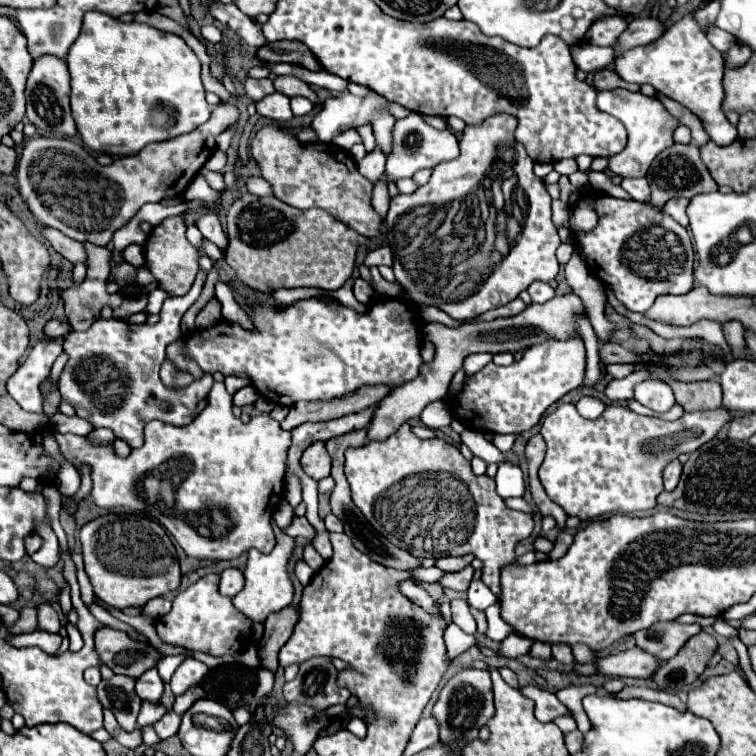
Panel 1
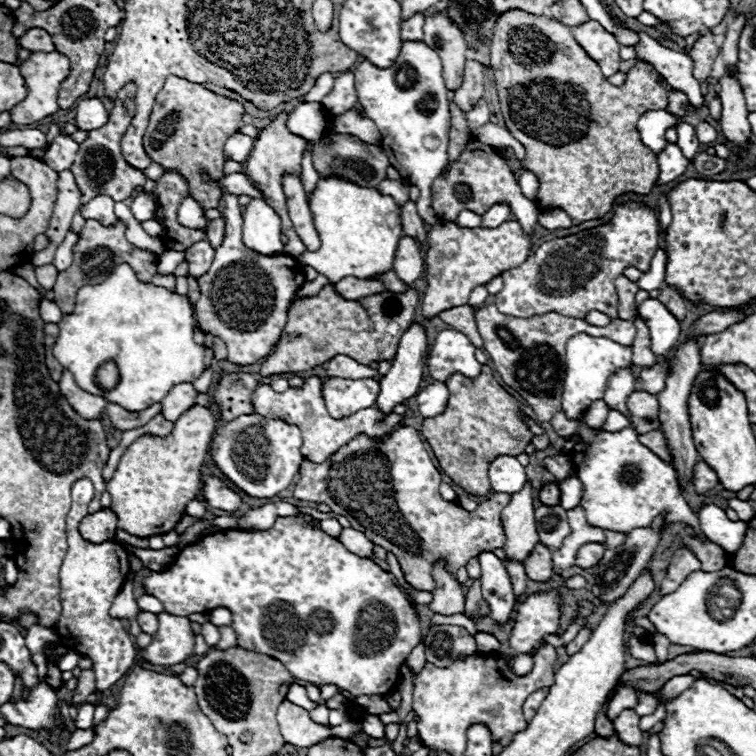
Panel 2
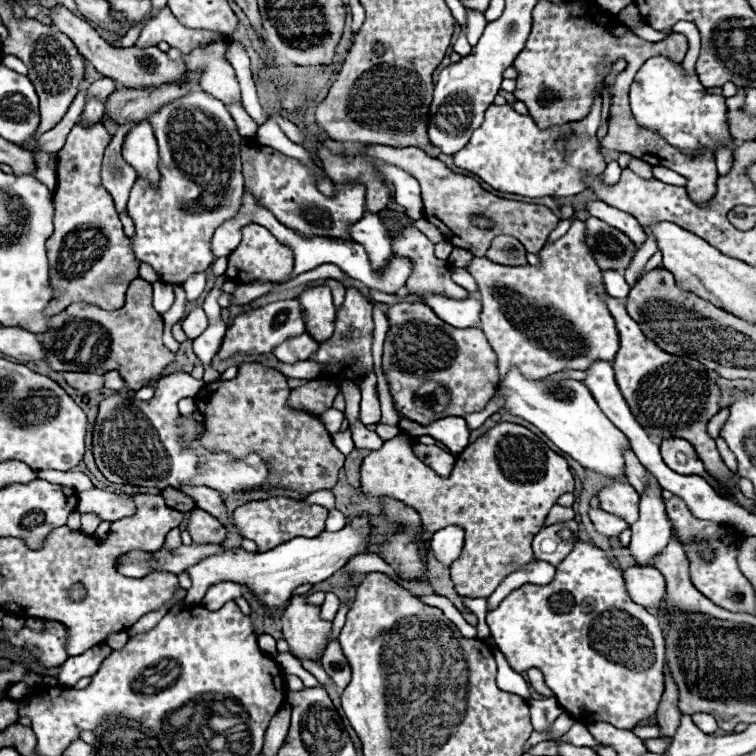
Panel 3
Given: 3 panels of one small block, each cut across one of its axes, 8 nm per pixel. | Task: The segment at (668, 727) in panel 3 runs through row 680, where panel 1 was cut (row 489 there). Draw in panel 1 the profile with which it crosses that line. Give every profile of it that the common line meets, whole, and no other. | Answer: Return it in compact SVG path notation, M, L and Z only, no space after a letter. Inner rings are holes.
M672 460L666 468L664 468L664 490L674 490L678 486L678 480L680 480L680 474L682 474L682 464L678 460Z

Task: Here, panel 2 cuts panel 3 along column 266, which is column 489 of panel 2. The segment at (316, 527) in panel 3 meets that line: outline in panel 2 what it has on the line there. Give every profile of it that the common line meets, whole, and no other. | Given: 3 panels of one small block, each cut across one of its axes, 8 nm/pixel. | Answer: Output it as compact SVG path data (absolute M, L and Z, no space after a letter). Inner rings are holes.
M404 426L384 442L358 436L326 464L304 460L292 496L328 504L334 514L346 516L354 530L398 558L404 580L414 590L432 592L436 588L432 568L438 560L444 560L446 568L456 574L458 568L480 552L504 546L506 536L500 514L512 500L510 494L494 492L492 500L478 504L474 514L456 502L444 500L438 492L440 482L442 474L434 466L418 430Z

